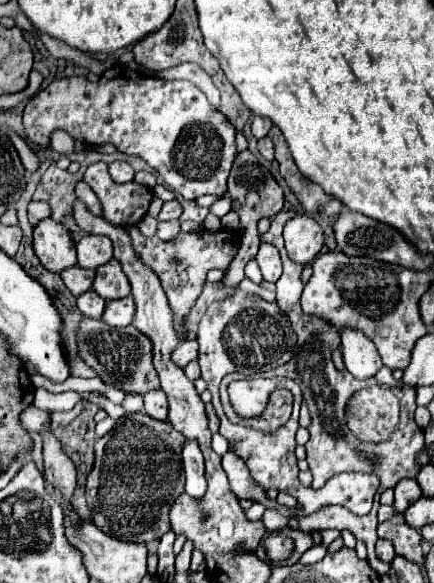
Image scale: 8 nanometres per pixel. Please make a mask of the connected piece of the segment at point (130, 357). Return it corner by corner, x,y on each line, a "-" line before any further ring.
84,317
80,321
76,339
82,361
86,361
86,365
90,365
106,385
116,385
124,393
140,393
140,395
152,389
160,389
158,373
154,371
152,365
152,343
136,327
130,325
126,329
122,327
114,329
108,327
104,321

